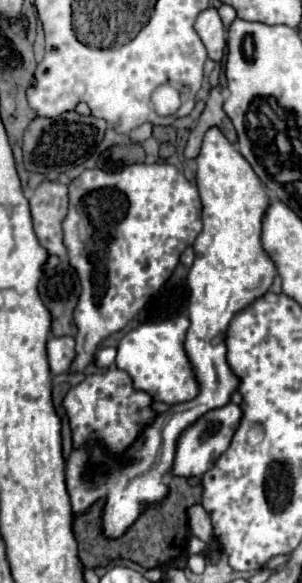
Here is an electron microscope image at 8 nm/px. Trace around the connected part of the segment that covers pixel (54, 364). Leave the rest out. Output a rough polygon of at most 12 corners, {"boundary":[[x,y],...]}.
{"boundary":[[72,336],[50,338],[52,374],[64,374],[74,358]]}

